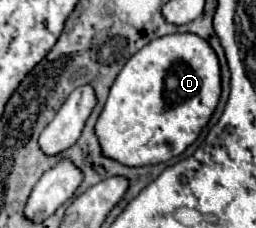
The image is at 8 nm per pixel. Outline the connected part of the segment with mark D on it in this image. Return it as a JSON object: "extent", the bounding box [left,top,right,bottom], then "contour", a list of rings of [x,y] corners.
{"extent":[95,34,221,164],"contour":[[[167,34],[145,44],[119,72],[95,132],[103,154],[127,164],[167,162],[193,144],[211,120],[221,96],[221,68],[215,50],[197,34]]]}

